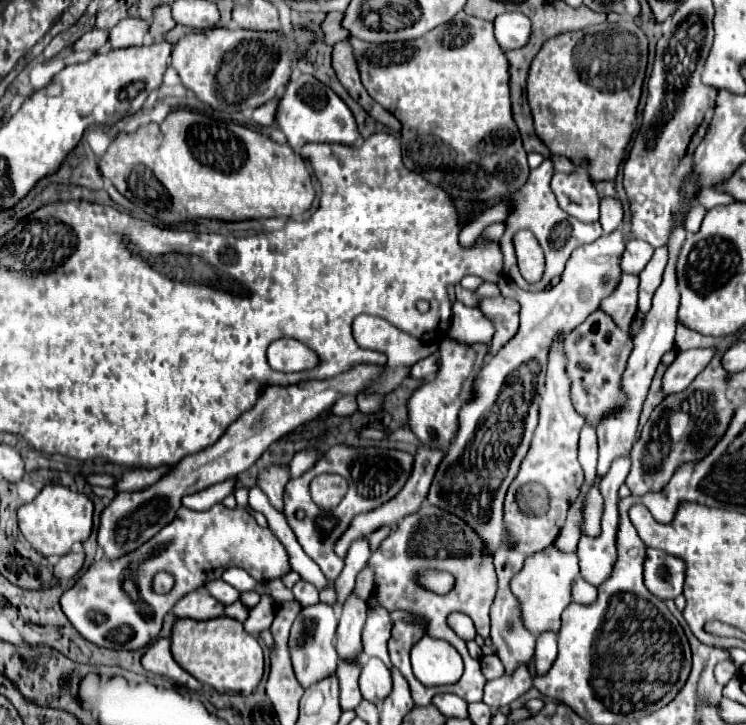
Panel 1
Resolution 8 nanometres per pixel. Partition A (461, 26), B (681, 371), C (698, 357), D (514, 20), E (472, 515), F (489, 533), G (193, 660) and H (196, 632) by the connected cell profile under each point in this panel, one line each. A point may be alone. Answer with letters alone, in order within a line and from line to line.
A
B C
D
E F
G H

